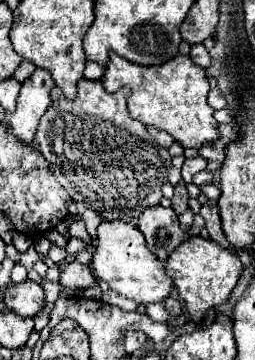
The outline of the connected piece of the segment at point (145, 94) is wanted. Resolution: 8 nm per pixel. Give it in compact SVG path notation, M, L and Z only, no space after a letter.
M112 53L102 75L102 85L108 93L118 91L122 85L132 89L130 93L130 115L132 119L142 121L144 125L162 129L170 133L184 149L196 147L200 149L204 143L212 143L218 139L216 119L212 117L214 109L206 103L206 95L210 91L208 77L202 67L194 65L188 55L176 55L168 63L159 65L134 65L120 55Z

